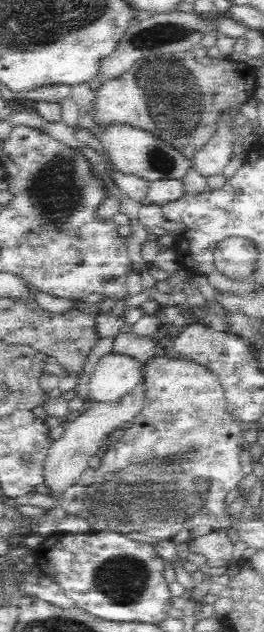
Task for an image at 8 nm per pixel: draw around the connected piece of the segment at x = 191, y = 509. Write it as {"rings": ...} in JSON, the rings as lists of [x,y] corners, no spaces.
{"rings":[[[153,355],[149,357],[142,365],[143,378],[143,407],[141,411],[134,416],[131,423],[125,428],[125,433],[110,445],[101,456],[102,461],[98,467],[87,467],[85,473],[81,475],[77,483],[69,485],[65,491],[57,493],[57,495],[44,495],[34,491],[32,494],[24,495],[23,497],[16,498],[17,505],[35,505],[45,510],[52,510],[60,507],[67,512],[67,516],[81,517],[87,521],[91,528],[120,532],[123,534],[142,536],[153,544],[165,543],[165,541],[173,541],[174,537],[180,535],[189,536],[189,541],[197,536],[201,536],[205,532],[210,532],[212,527],[216,527],[219,531],[224,531],[228,526],[228,499],[227,495],[239,485],[239,481],[244,477],[243,469],[241,468],[241,443],[242,431],[241,421],[233,417],[226,407],[224,398],[224,389],[217,379],[217,376],[208,369],[204,369],[199,363],[189,362],[181,359],[171,359],[166,356]]]}

